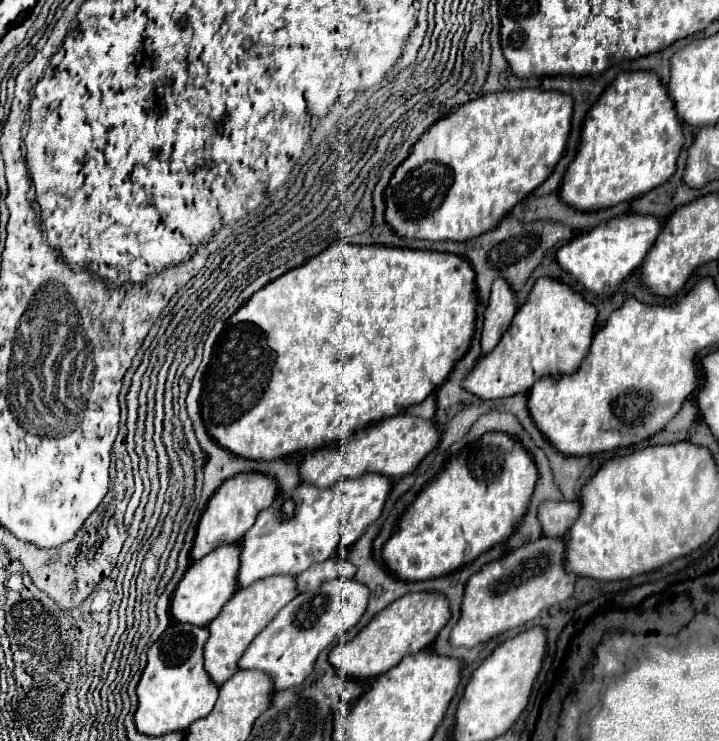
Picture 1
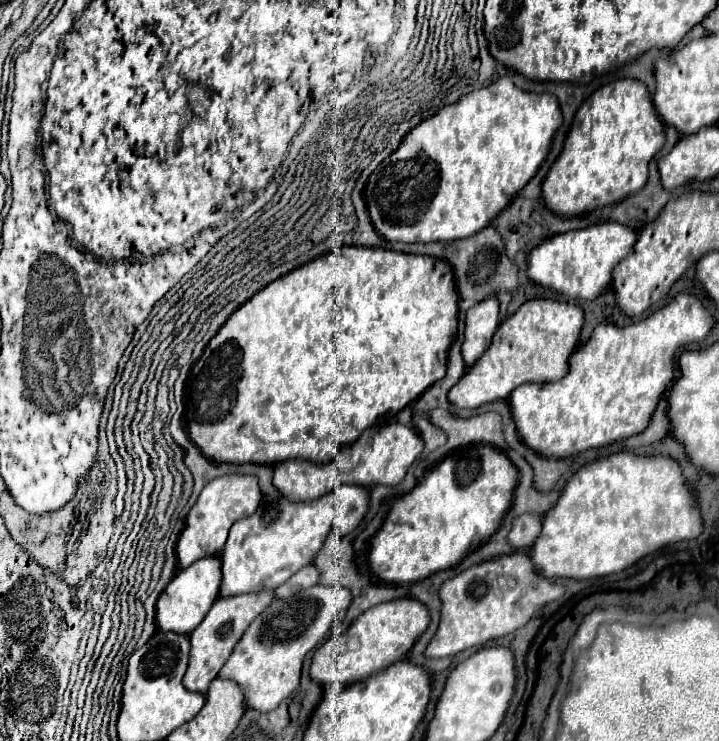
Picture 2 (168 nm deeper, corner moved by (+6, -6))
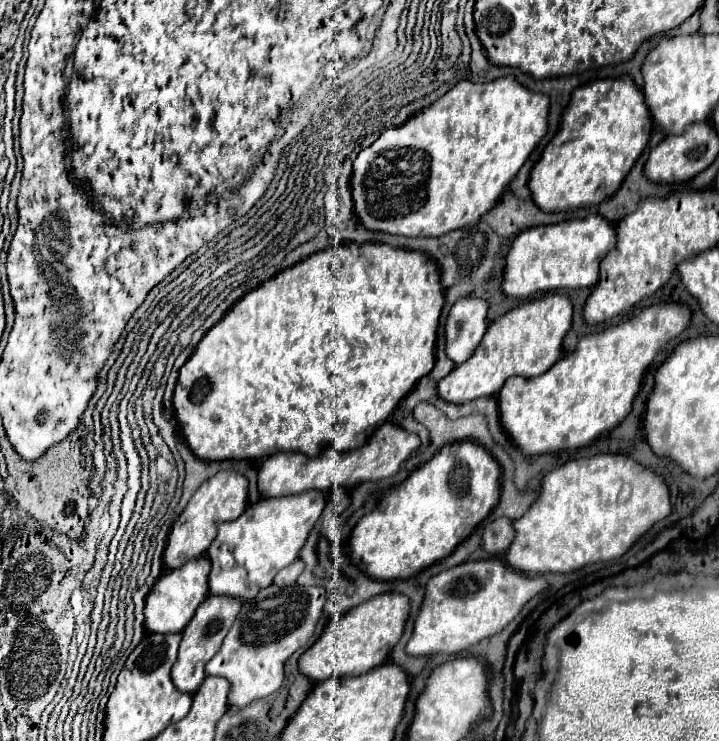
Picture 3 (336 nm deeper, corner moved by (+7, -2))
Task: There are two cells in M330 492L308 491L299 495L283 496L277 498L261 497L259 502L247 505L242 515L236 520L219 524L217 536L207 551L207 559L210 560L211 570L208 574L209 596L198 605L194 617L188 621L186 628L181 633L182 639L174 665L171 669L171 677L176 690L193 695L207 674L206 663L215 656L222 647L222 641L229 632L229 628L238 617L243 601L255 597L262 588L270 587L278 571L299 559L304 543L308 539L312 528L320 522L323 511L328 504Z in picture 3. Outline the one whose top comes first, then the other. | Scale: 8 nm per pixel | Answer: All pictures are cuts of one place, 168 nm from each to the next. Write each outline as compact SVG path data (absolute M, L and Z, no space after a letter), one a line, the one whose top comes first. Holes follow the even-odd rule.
M308 491L275 499L261 497L259 502L248 504L236 520L220 523L206 555L211 565L209 595L246 601L255 597L262 588L270 587L279 570L299 559L310 531L323 516L329 494Z
M209 595L198 605L194 617L188 621L186 628L181 633L182 639L174 665L171 669L171 677L176 690L185 694L193 695L207 674L206 663L215 656L222 647L222 641L229 632L229 628L238 617L242 608L243 600L226 596Z

